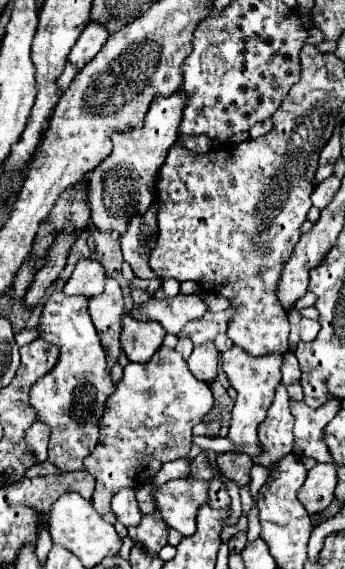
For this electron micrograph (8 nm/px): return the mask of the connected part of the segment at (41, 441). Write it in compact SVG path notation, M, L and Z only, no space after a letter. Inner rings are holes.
M39 421L25 431L25 443L31 447L35 463L47 461L47 441L49 441L49 429L45 429L45 425L41 425Z

